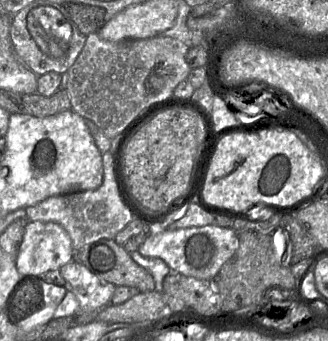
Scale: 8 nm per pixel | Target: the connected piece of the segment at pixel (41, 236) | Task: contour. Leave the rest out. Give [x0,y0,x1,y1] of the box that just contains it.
[16,221,73,277]

